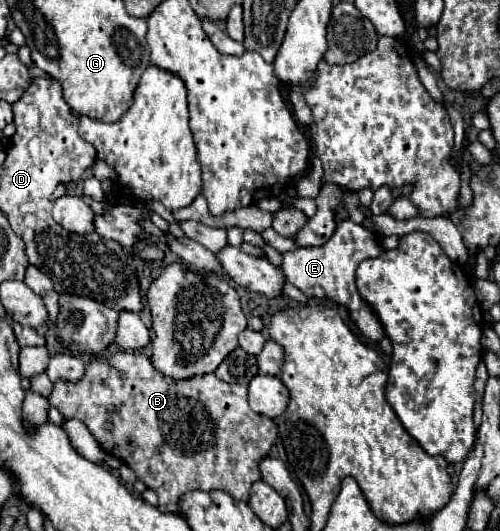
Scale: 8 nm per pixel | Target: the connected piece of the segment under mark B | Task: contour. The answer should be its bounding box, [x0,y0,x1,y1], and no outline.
[49,352,277,512]

